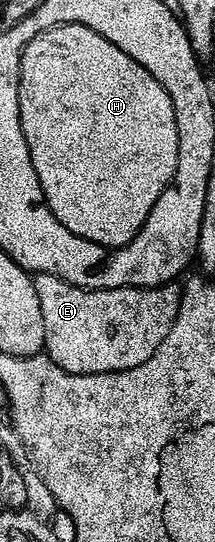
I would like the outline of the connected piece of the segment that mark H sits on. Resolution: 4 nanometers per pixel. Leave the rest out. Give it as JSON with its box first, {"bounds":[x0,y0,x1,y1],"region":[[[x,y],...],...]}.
{"bounds":[19,23,179,247],"region":[[[71,23],[39,35],[23,51],[19,116],[49,209],[77,237],[98,247],[128,247],[179,168],[179,123],[166,89],[101,33]]]}

